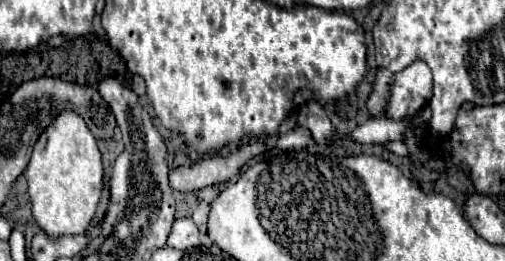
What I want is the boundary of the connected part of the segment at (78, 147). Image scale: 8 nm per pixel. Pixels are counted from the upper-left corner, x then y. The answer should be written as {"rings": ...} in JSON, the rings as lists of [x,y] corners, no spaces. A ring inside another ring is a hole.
{"rings":[[[63,111],[39,135],[27,165],[29,197],[37,225],[51,237],[79,235],[91,225],[103,189],[103,159],[93,133],[75,111]]]}

